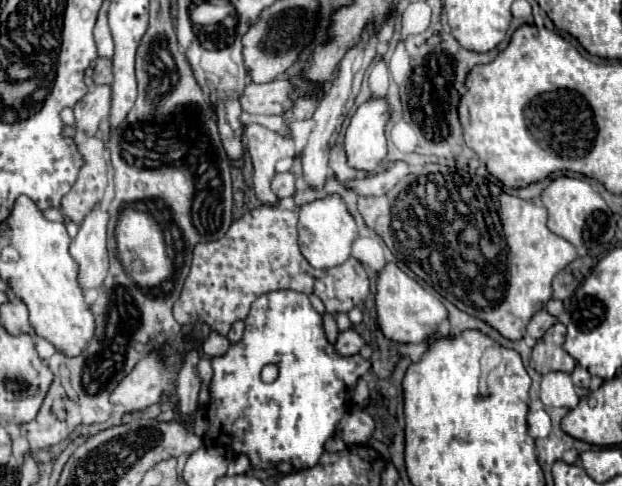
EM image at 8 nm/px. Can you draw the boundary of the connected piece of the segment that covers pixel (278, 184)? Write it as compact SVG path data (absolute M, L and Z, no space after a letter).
M277 173L271 181L273 193L283 199L283 197L293 197L295 193L295 177L291 173Z

